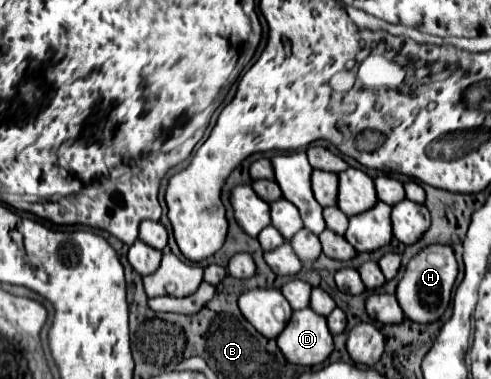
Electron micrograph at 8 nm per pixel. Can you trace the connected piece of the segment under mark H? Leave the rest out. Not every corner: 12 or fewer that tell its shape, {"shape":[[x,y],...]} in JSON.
{"shape":[[451,245],[411,257],[395,295],[403,313],[433,323],[449,305]]}

